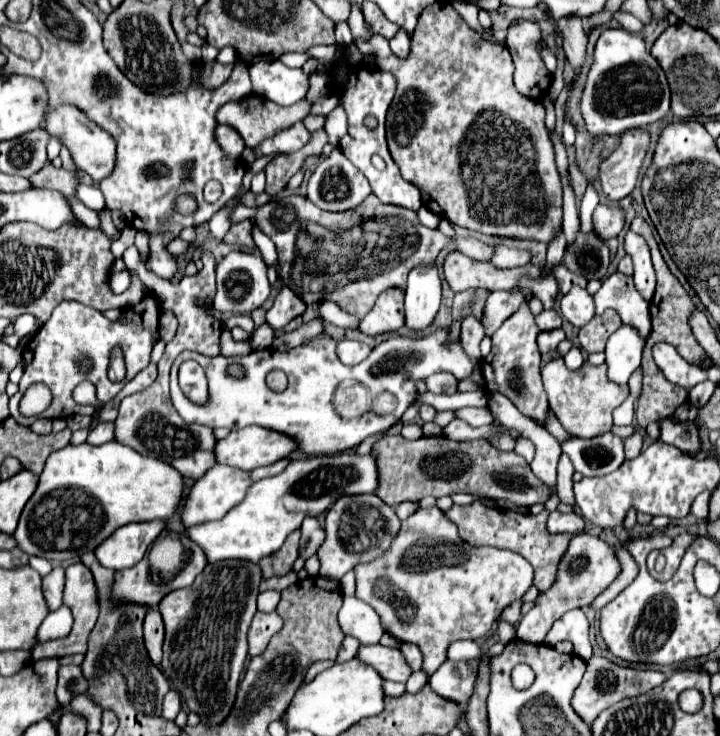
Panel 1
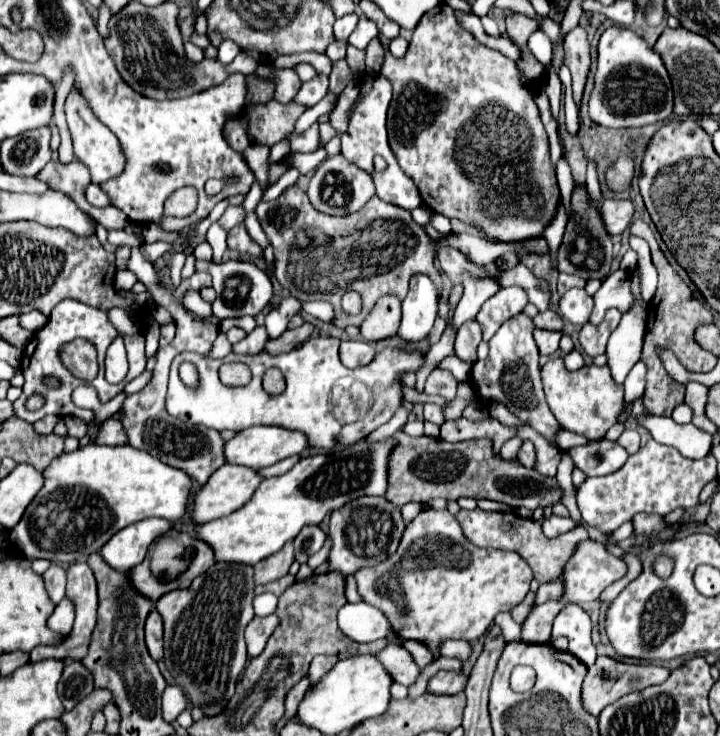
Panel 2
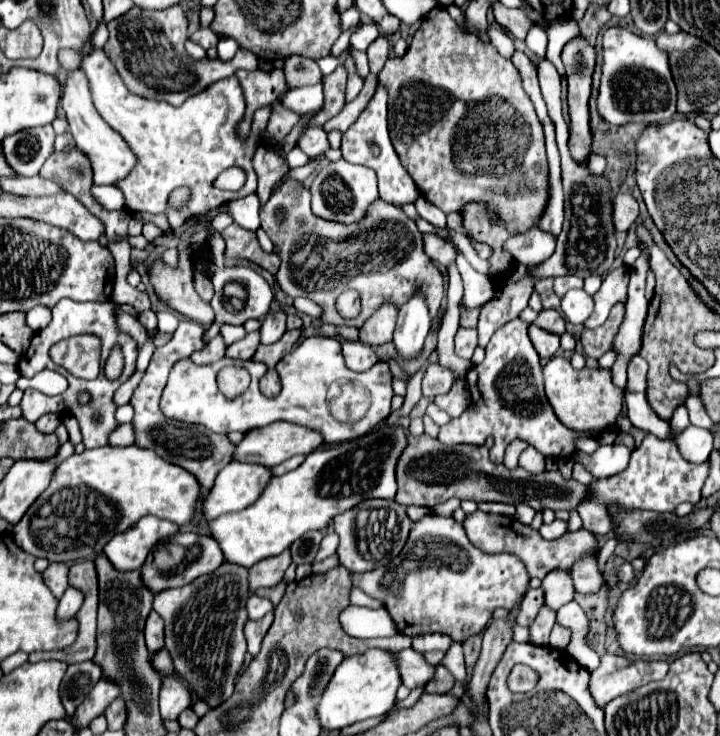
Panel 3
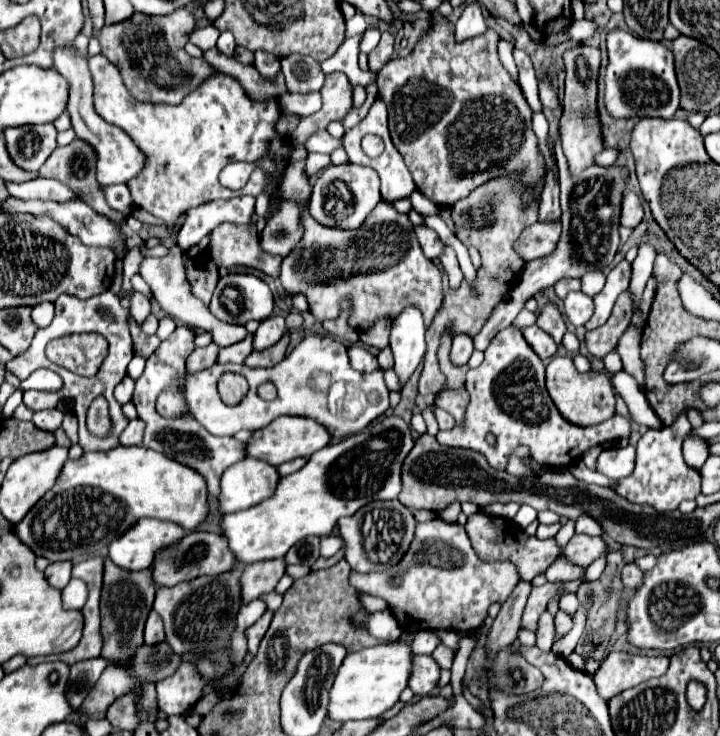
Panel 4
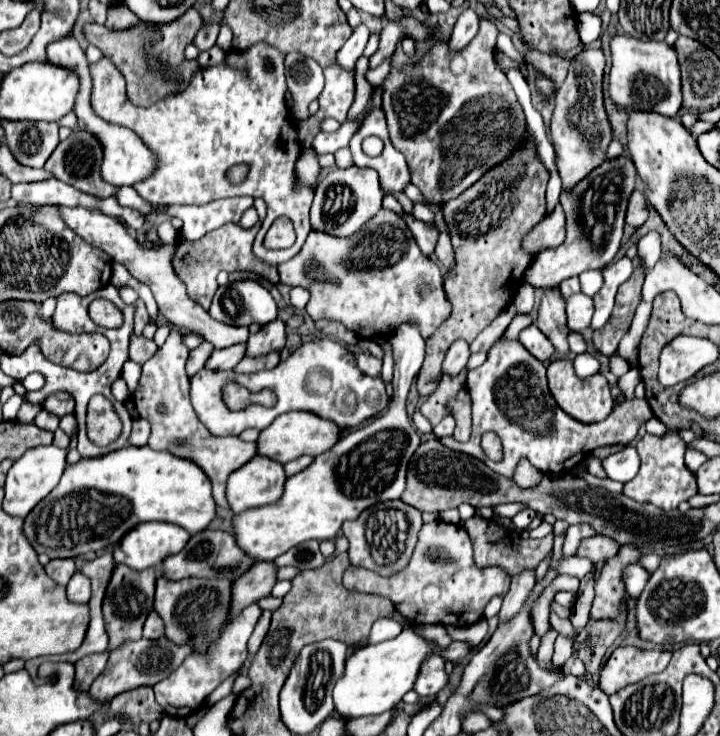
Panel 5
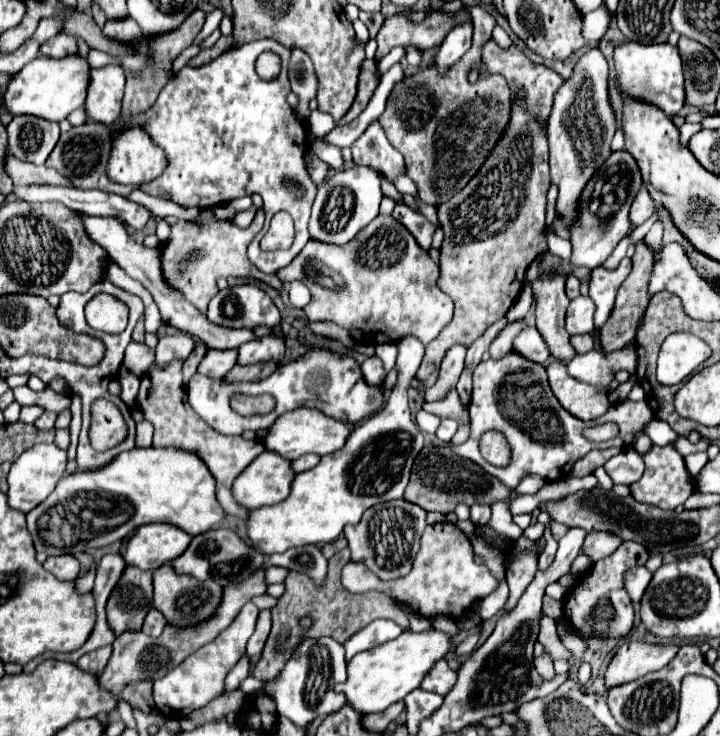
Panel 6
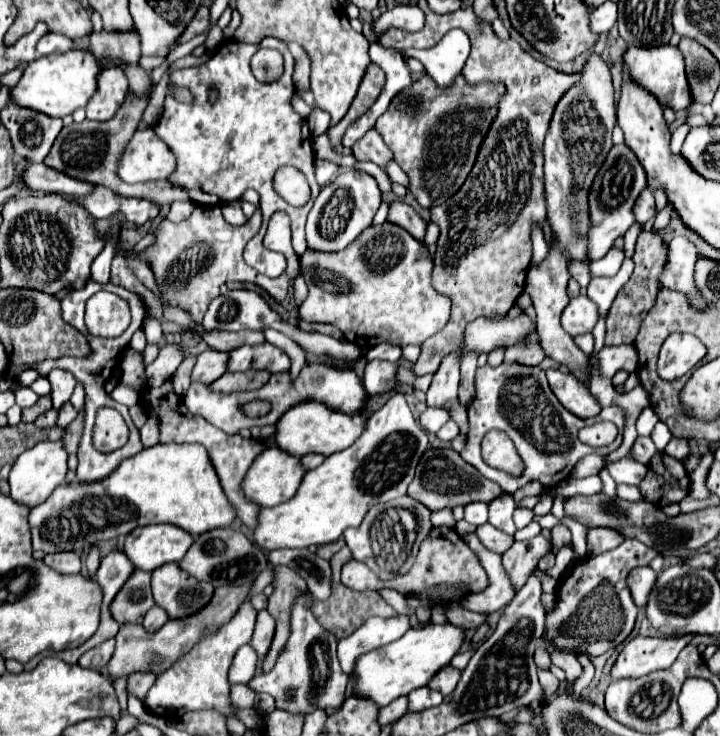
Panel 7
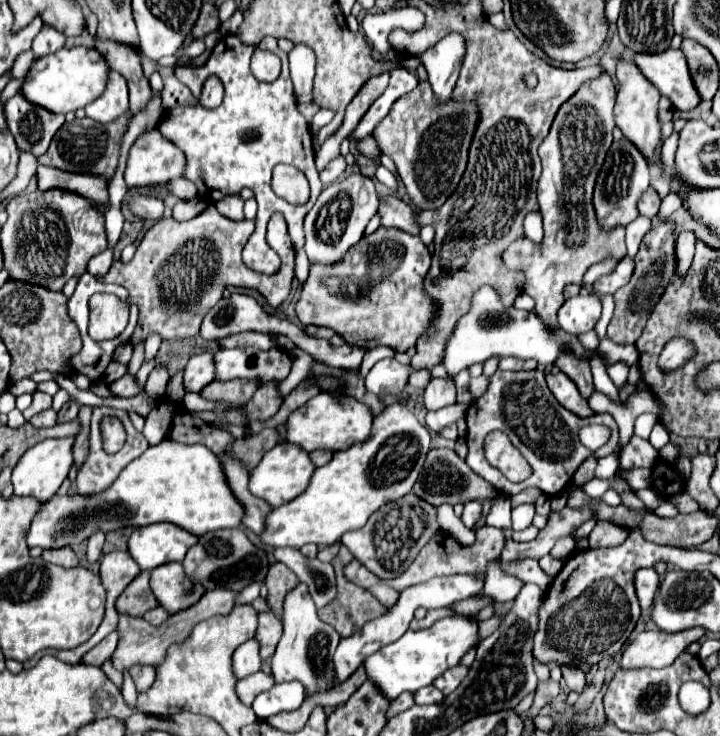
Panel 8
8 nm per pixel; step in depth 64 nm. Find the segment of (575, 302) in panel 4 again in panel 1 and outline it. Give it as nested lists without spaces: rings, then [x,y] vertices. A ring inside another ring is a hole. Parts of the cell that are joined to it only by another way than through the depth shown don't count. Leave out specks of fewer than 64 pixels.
[[[574,286],[568,294],[562,296],[560,308],[562,308],[562,316],[576,328],[582,328],[594,316],[594,300],[586,292],[586,288],[580,286]]]

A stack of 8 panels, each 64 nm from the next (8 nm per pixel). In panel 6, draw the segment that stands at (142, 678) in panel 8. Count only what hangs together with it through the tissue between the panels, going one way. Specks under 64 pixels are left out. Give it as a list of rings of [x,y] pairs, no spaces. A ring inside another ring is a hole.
[[[142,680],[138,684],[128,684],[128,688],[124,688],[116,700],[124,700],[128,702],[132,708],[138,708],[142,712],[154,712],[156,704],[154,704],[154,696],[152,696],[152,680]]]

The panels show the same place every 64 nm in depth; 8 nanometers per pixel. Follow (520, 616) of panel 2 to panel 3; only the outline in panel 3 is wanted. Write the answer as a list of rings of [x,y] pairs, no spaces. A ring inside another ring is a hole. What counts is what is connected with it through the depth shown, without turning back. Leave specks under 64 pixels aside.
[[[530,588],[520,604],[520,610],[518,610],[518,616],[516,616],[516,622],[524,628],[528,628],[528,624],[532,624],[532,620],[536,618],[536,612],[540,610],[540,606],[544,604],[544,594],[540,588]]]

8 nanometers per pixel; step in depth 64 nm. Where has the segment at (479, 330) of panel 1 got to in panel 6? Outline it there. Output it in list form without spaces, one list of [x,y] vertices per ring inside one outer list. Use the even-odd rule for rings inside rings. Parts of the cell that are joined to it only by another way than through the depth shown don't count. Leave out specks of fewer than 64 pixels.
[[[454,344],[444,360],[442,360],[442,366],[440,366],[440,376],[438,376],[438,384],[432,386],[424,398],[426,402],[434,402],[434,400],[440,400],[452,386],[456,386],[458,378],[460,378],[460,372],[464,368],[464,358],[466,358],[466,346],[462,344]]]

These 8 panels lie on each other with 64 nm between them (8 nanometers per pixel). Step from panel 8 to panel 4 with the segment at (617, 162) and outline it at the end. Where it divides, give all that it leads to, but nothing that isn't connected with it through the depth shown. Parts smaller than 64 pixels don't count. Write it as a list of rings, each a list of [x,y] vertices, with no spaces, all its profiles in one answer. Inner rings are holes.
[[[556,152],[558,170],[560,170],[560,204],[562,204],[562,236],[556,246],[556,250],[544,258],[528,262],[516,284],[502,296],[502,300],[494,306],[492,314],[484,322],[482,330],[474,336],[474,348],[484,350],[488,348],[492,336],[496,332],[504,330],[512,320],[518,316],[518,312],[524,308],[526,300],[534,294],[538,294],[542,288],[554,286],[560,278],[582,278],[586,272],[592,270],[606,270],[614,254],[618,250],[618,220],[620,220],[620,200],[622,192],[626,188],[626,170],[624,168],[600,168],[590,166],[578,176],[570,176],[568,162],[564,152]]]

